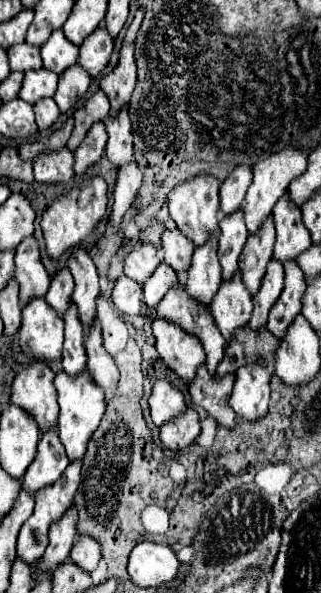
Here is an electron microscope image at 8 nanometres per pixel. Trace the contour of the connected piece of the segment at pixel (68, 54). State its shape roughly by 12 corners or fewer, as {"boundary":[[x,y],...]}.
{"boundary":[[62,31],[40,47],[44,67],[56,75],[78,63],[78,47]]}

